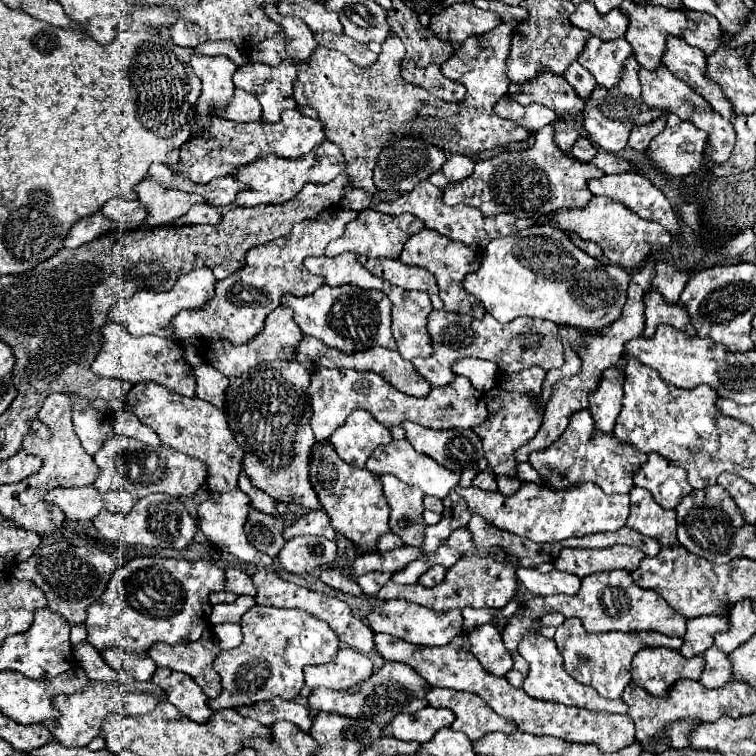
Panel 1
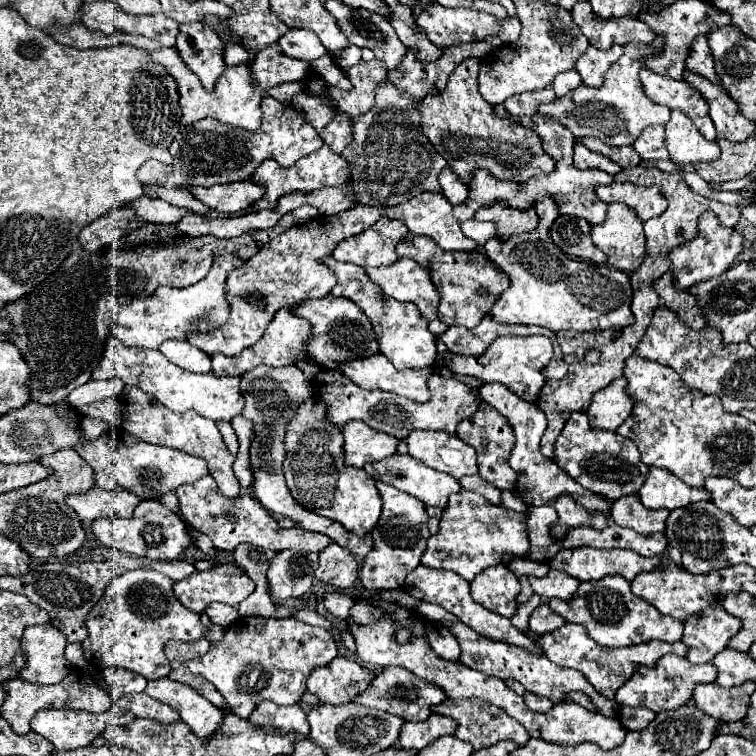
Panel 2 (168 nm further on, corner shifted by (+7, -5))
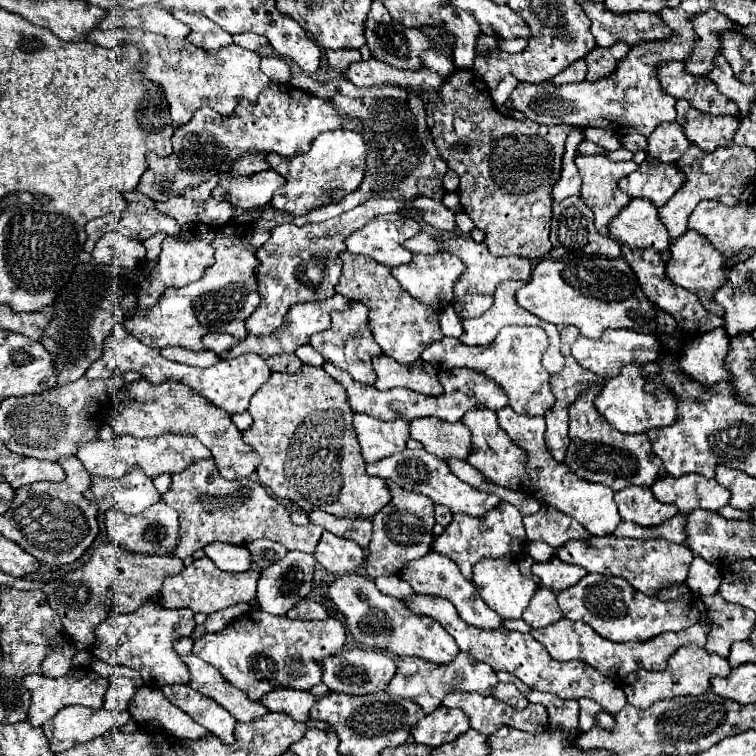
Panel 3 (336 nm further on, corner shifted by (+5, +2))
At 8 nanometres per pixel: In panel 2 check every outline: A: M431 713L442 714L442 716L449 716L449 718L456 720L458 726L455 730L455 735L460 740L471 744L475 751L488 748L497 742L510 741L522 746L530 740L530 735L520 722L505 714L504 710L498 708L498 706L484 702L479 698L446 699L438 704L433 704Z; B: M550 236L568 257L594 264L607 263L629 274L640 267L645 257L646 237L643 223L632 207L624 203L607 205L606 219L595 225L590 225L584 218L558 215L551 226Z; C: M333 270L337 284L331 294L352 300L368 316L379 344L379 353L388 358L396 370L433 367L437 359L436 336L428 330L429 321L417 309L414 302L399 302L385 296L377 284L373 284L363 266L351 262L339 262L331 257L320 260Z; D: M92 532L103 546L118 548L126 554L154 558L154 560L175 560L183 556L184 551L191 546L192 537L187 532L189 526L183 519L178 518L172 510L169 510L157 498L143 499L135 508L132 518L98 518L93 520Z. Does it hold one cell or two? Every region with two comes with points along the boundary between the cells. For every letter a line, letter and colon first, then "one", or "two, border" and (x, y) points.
A: one
B: two, border (591, 225), (588, 231), (589, 237), (603, 253), (606, 262)
C: one
D: one

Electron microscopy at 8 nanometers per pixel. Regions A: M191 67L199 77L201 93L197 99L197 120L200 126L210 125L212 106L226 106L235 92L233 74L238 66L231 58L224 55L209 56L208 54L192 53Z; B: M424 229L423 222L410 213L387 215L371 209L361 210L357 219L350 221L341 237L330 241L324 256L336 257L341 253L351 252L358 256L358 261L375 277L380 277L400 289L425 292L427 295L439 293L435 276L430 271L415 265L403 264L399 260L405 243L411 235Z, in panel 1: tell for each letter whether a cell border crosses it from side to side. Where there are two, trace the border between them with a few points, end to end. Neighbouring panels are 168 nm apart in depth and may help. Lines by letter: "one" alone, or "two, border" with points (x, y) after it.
A: one
B: two, border (358, 256), (378, 257), (398, 259)

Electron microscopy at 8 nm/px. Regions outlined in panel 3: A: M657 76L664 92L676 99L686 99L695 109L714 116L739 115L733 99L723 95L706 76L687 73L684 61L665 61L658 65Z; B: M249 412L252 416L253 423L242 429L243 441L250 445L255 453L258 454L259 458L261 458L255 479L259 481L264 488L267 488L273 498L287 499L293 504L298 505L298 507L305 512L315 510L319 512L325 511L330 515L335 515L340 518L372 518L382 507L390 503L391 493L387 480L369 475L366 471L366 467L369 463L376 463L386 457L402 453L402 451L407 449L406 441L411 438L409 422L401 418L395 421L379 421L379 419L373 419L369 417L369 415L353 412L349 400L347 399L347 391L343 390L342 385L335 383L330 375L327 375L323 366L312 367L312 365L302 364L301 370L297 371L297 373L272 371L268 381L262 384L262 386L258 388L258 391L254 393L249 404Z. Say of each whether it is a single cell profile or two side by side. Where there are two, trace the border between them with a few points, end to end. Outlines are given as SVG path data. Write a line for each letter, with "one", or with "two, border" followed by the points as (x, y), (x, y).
A: one
B: two, border (355, 413), (352, 416), (352, 424), (362, 458), (366, 464)

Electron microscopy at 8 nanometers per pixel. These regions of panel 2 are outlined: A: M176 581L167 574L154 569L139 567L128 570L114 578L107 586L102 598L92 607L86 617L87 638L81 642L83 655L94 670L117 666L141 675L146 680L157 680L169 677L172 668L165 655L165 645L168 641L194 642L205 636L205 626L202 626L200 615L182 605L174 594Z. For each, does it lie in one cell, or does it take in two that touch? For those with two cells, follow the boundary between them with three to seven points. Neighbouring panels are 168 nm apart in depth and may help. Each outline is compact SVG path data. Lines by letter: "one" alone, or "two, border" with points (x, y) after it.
A: one

